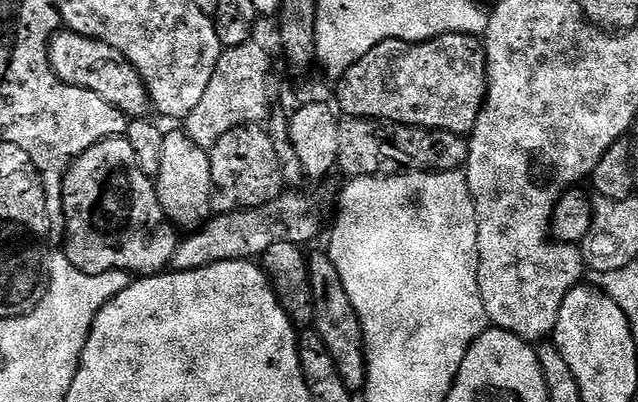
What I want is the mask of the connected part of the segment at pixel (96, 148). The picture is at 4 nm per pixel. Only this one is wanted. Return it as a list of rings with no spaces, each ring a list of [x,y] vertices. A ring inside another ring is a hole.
[[[125,137],[100,141],[76,159],[66,171],[62,196],[66,214],[64,254],[66,260],[85,275],[128,271],[134,277],[149,277],[165,272],[170,267],[180,242],[179,232],[160,205],[155,180],[142,172],[136,161],[136,153],[132,153],[132,145],[128,145]]]

